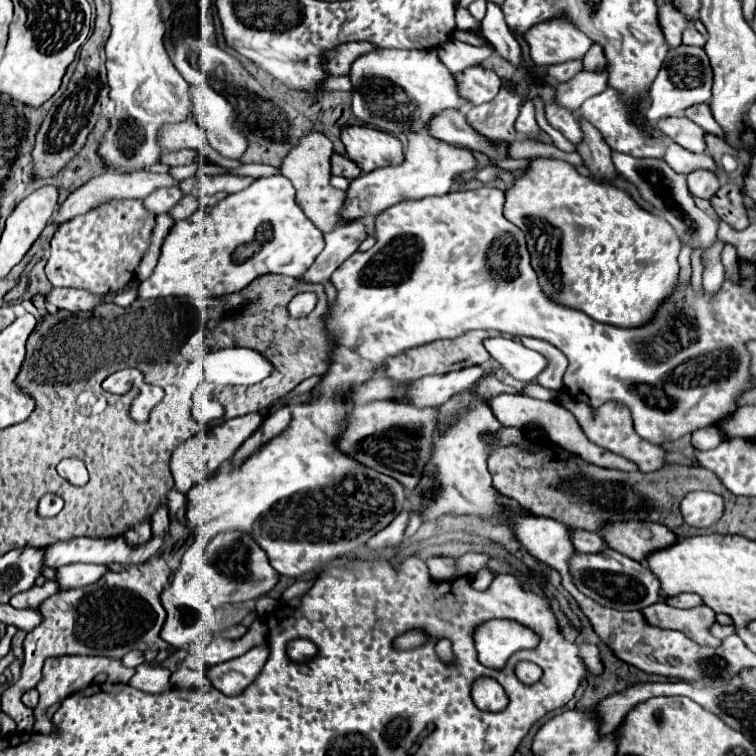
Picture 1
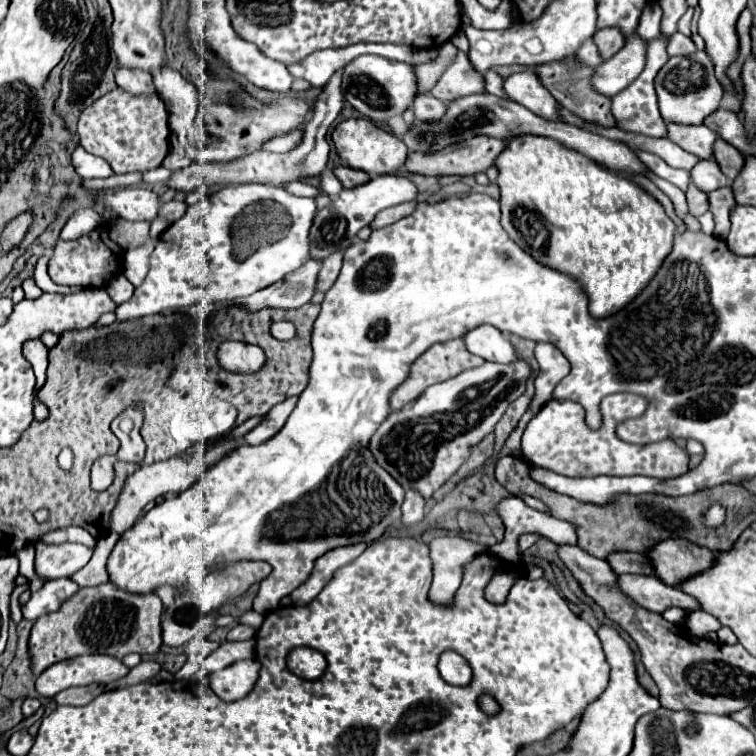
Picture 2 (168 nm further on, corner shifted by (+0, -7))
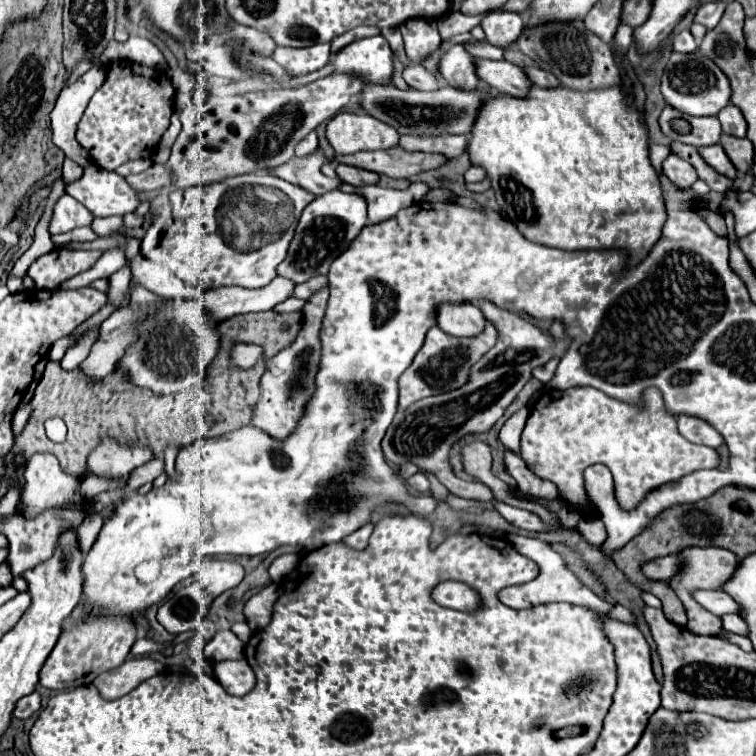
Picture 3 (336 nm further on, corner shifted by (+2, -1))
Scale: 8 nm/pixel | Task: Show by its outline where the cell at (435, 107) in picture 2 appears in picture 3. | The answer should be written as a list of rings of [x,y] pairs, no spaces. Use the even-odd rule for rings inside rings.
[[[421,65],[407,67],[403,71],[403,79],[407,81],[409,87],[413,87],[417,91],[435,91],[435,89],[439,89],[437,79],[431,73],[427,73],[427,69],[423,69]]]

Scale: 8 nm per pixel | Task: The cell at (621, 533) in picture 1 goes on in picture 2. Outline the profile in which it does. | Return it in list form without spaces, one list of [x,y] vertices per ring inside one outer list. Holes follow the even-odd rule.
[[[667,539],[653,547],[647,555],[655,567],[655,575],[667,585],[679,587],[691,575],[699,575],[717,561],[717,551],[693,545],[685,539]]]

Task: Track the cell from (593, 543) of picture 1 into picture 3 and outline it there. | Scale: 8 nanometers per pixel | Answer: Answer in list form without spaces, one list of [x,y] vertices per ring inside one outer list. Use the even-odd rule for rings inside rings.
[[[667,555],[667,557],[657,557],[641,565],[641,571],[647,579],[671,579],[679,571],[679,557],[677,555]]]

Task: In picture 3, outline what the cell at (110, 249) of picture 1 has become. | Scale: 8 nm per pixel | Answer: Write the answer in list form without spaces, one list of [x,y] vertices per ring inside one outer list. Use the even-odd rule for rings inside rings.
[[[53,249],[35,261],[29,267],[27,275],[35,279],[37,289],[55,289],[77,273],[91,269],[101,255],[101,251]]]

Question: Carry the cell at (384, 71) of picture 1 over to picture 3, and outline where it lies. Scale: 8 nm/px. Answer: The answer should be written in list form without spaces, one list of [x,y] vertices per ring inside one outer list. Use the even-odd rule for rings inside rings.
[[[381,35],[353,41],[351,45],[343,47],[321,71],[315,71],[307,77],[295,77],[289,87],[311,83],[335,71],[359,77],[365,85],[389,85],[393,77],[393,51]]]

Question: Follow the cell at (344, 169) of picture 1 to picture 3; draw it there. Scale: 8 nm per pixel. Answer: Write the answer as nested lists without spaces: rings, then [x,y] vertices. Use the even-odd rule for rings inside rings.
[[[339,163],[335,167],[335,171],[337,171],[337,177],[343,183],[349,183],[349,185],[355,185],[355,187],[373,185],[373,183],[379,181],[379,175],[377,173],[367,171],[367,169],[361,169],[361,167],[351,167],[351,165],[345,165],[345,163]]]

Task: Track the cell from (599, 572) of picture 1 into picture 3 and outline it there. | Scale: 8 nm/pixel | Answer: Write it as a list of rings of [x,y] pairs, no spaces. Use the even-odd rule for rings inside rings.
[[[699,589],[691,593],[693,599],[703,605],[707,611],[715,613],[715,615],[725,615],[725,613],[737,613],[739,605],[735,605],[735,601],[731,601],[731,597],[727,597],[727,593],[723,591],[707,591],[707,589]]]

